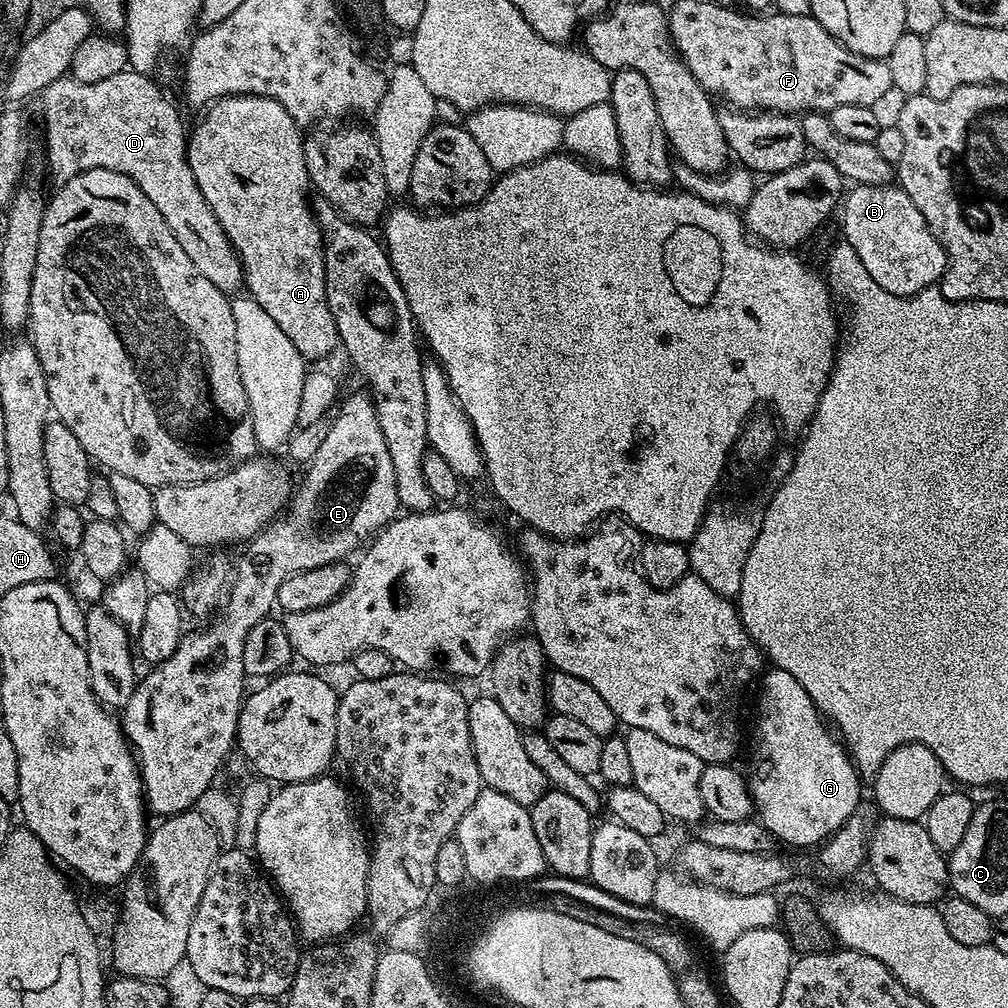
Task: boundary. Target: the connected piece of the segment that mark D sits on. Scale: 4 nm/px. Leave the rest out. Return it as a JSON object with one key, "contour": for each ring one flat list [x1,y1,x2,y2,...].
{"contour":[[125,70,114,74,110,78,102,78,102,82,86,82,83,84,77,80,65,78,55,80,50,87,45,88,42,93,42,101,44,100,44,144,48,147,48,168,52,171,52,176,56,179,56,182,69,180,86,170,94,170,95,168,118,170,122,174,129,176,142,190,142,194,146,194,146,198,150,198,150,202,154,202,154,206,158,206,158,214,162,214,162,218,166,218,170,230,174,230,174,238,178,238,178,242,182,242,182,250,186,250,190,262,194,262,194,266,198,266,198,274,210,278,210,282,214,282,214,286,218,286,218,290,222,290,226,294,236,294,232,292,238,291,239,288,241,291,246,284,244,267,240,264,240,255,236,252,236,247,232,244,230,238,225,234,218,222,218,218,214,216,214,210,210,210,206,198,202,198,202,190,198,190,198,182,188,165,188,141,186,139,186,128,184,132,184,124,180,121,180,112,164,97,163,90,152,79,151,75,143,72]]}

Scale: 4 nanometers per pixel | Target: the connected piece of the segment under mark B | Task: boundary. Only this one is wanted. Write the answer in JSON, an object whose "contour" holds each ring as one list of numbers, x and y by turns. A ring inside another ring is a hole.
{"contour":[[858,184,851,191,842,200,843,239,854,246,858,258,862,258,862,266,866,266,870,273,870,278,874,278,882,290,890,290,890,294,899,296,913,296,924,288,933,287,948,269,948,255,938,238,934,238,930,226,926,226,922,210,910,202,903,188,892,184]]}

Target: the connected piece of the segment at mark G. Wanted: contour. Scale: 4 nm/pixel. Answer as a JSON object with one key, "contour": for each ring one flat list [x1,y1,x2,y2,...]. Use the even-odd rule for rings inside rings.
{"contour":[[778,667,771,671,765,671,759,681,760,744,752,748,752,776,750,772,754,812,781,845,820,846,862,802,862,777,848,749,834,735,806,690,802,690,798,678]]}

